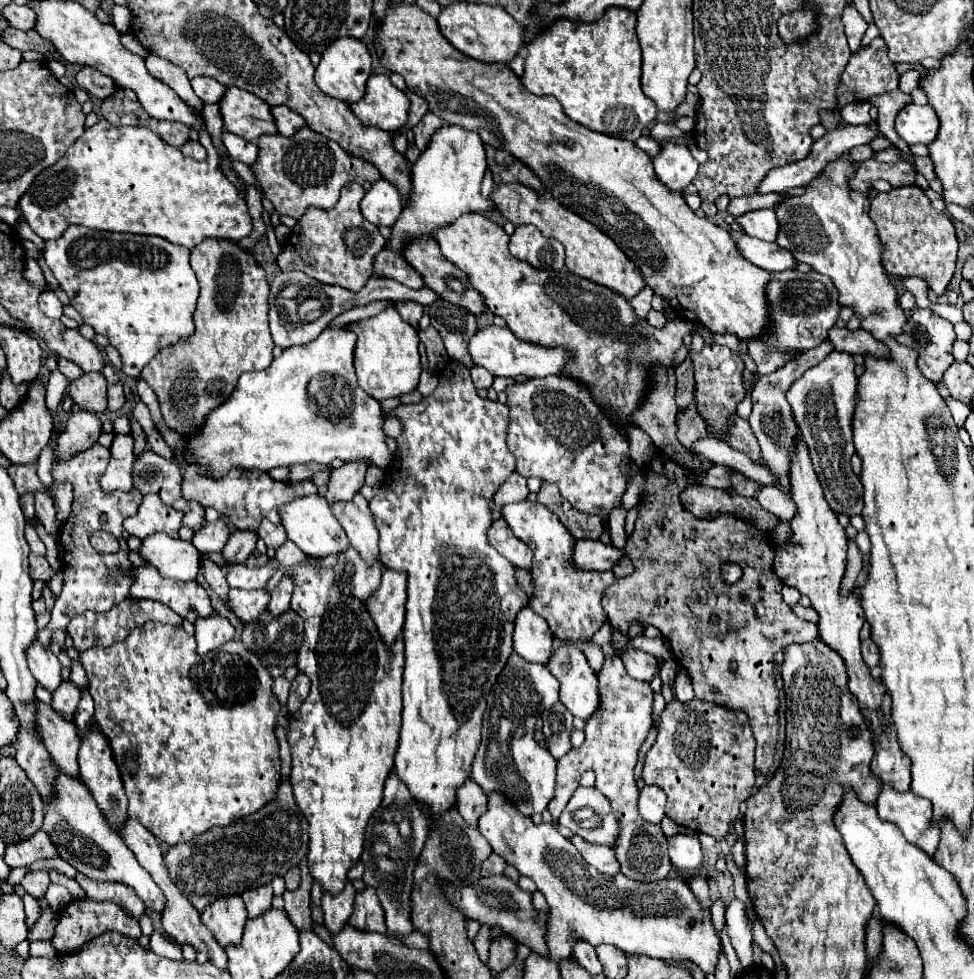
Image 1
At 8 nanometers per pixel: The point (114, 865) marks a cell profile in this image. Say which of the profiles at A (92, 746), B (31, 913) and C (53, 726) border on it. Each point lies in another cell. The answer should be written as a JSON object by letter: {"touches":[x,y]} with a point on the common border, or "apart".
{"A":{"touches":[97,807]},"B":"apart","C":{"touches":[69,774]}}

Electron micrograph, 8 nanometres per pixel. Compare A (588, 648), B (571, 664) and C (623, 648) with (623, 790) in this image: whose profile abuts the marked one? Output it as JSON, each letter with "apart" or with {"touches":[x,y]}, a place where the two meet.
{"A":{"touches":[602,664]},"B":{"touches":[598,698]},"C":{"touches":[630,674]}}

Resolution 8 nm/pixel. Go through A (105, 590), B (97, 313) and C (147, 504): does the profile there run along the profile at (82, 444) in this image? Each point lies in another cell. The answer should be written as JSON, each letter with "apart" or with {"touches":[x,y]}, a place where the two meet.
{"A":{"touches":[76,454]},"B":"apart","C":"apart"}

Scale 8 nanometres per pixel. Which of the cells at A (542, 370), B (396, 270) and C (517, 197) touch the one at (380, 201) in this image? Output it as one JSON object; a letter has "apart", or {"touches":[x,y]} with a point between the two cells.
{"A":"apart","B":"apart","C":"apart"}

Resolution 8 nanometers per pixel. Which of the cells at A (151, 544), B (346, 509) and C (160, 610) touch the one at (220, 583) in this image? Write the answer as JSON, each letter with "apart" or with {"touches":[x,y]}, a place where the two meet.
{"A":{"touches":[198,562]},"B":"apart","C":"apart"}

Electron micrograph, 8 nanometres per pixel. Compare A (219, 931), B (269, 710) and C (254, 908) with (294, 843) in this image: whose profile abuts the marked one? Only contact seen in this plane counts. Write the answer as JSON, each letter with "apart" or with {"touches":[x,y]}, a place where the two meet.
{"A":{"touches":[220,898]},"B":{"touches":[232,822]},"C":{"touches":[254,888]}}

